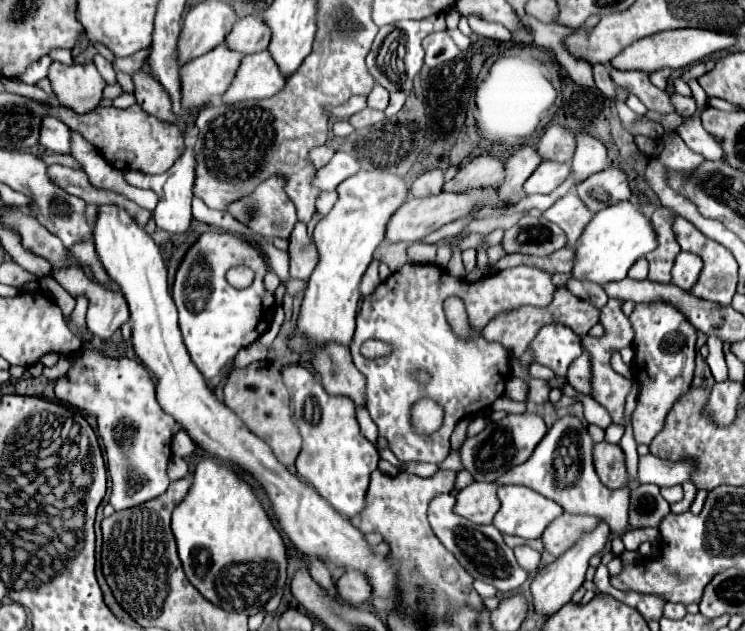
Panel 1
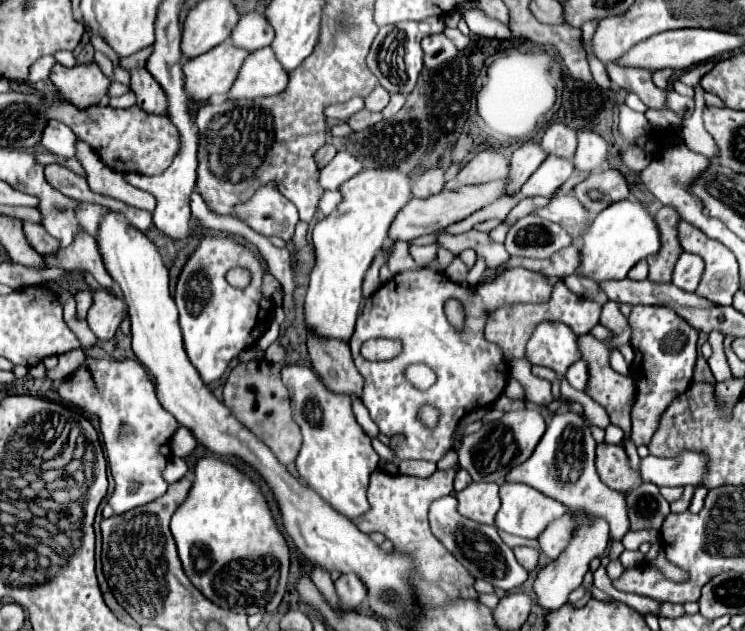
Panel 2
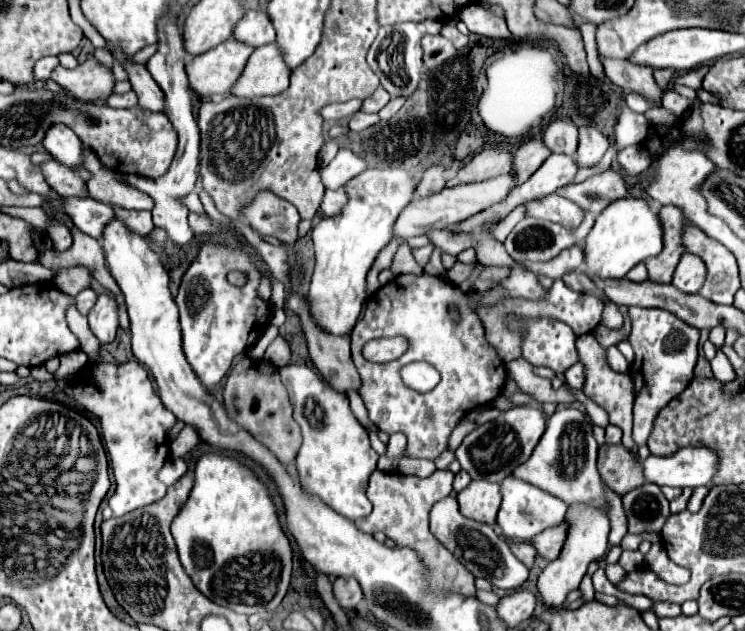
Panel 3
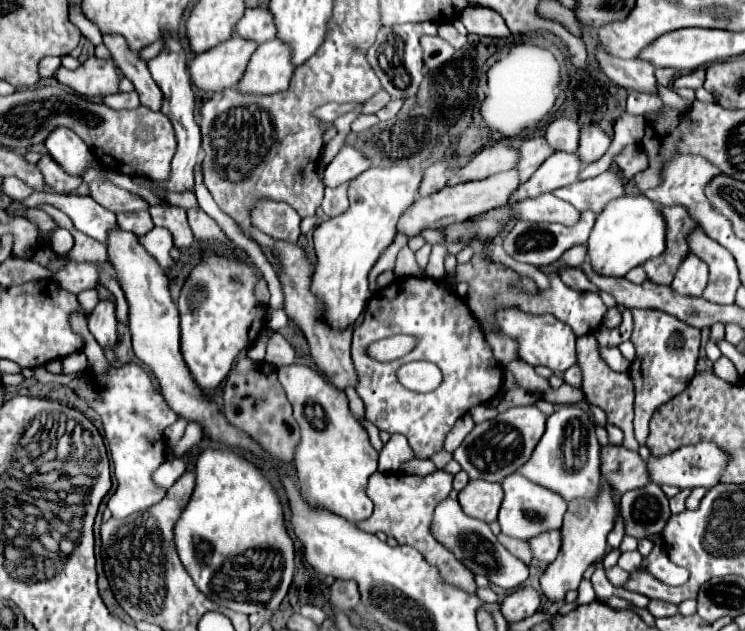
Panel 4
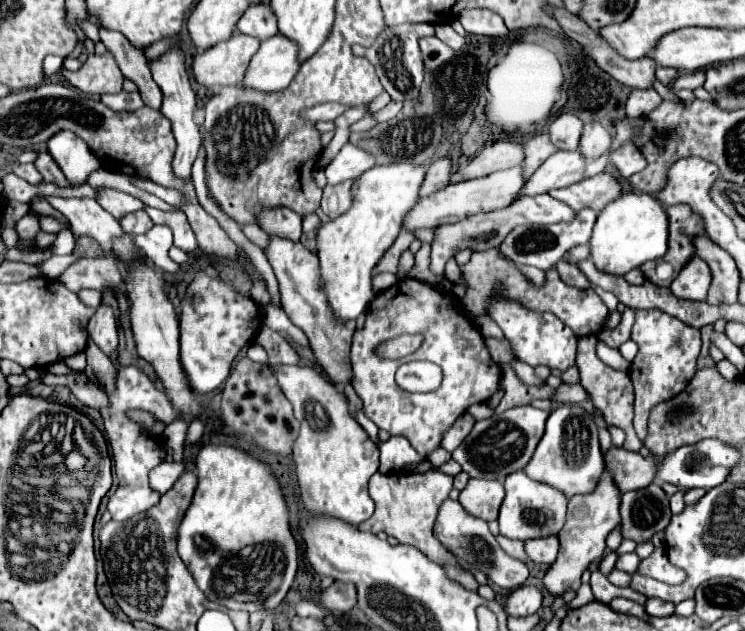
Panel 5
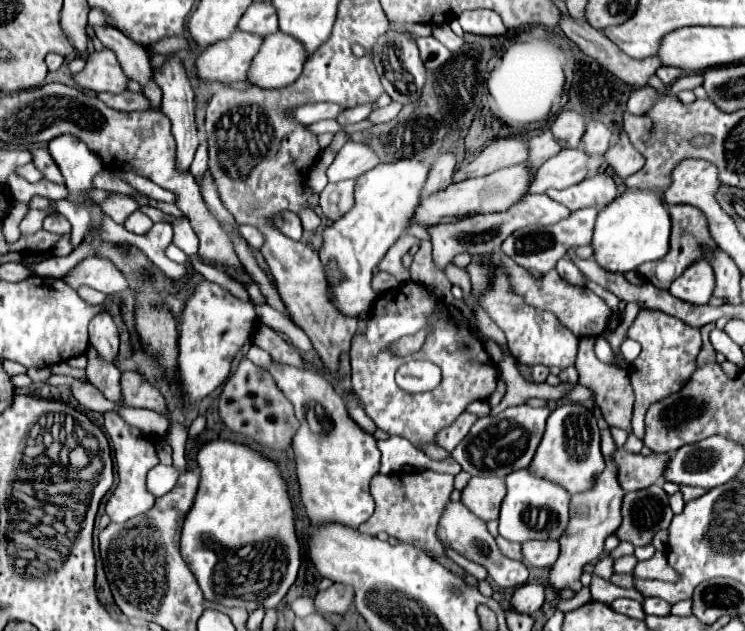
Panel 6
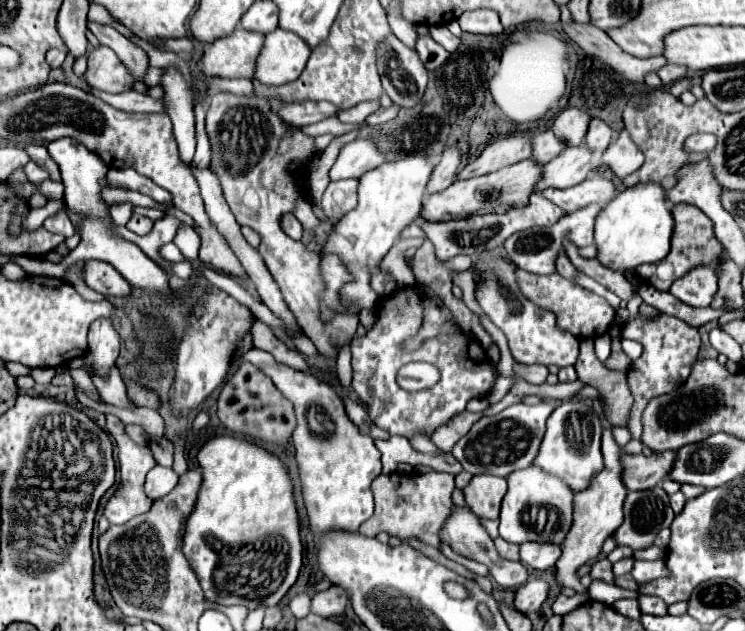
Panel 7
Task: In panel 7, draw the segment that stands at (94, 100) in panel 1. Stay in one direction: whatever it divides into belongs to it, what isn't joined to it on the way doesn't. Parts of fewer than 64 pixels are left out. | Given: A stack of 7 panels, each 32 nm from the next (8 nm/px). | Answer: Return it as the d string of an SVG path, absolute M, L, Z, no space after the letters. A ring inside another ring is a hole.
M96 46L88 54L88 70L84 80L106 92L124 92L132 90L136 78L132 72L116 58L116 54L108 46Z

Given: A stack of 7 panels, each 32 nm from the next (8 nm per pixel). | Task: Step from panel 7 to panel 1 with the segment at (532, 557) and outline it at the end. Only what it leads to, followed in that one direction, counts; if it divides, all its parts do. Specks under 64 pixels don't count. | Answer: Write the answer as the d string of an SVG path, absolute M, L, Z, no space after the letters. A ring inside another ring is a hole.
M564 512L544 530L542 534L544 550L552 558L558 558L574 544L574 538L580 536L580 532L588 532L592 524L596 524L594 516L576 516L576 514Z

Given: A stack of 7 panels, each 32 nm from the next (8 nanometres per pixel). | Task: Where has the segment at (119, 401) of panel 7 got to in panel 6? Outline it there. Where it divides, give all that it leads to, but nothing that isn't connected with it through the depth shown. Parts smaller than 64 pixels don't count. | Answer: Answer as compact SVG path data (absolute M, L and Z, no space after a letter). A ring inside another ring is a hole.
M88 348L86 356L88 356L88 368L86 368L88 380L104 394L104 398L108 398L110 402L116 404L122 394L120 370L114 364L102 362L92 348Z

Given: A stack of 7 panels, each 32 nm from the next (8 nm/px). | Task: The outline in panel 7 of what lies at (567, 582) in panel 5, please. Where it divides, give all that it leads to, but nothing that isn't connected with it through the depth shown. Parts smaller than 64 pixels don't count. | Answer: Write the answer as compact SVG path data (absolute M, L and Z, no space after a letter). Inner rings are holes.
M606 428L602 432L602 454L604 454L604 470L594 476L594 480L590 482L590 486L586 490L576 492L574 496L574 522L572 528L568 532L568 540L564 540L564 548L562 548L562 556L556 564L556 576L564 586L574 588L576 593L586 594L589 597L588 589L584 588L578 578L576 578L576 570L586 564L588 560L598 558L600 554L600 544L612 536L616 532L616 528L622 524L624 520L624 512L622 512L622 504L624 498L628 494L622 474L624 474L624 464L622 464L622 448L616 444L612 430Z

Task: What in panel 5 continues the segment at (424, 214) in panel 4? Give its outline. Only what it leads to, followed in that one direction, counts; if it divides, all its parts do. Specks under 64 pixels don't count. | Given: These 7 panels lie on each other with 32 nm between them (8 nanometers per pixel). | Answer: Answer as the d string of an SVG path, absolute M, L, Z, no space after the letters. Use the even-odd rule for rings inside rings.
M520 166L500 170L500 172L494 172L494 174L484 176L484 178L474 178L474 180L450 184L448 188L442 188L440 192L434 192L428 198L420 198L416 208L412 208L412 212L408 214L408 220L404 220L404 228L408 232L412 232L416 228L434 228L434 226L440 226L440 224L460 222L460 220L464 220L466 216L472 216L472 214L508 208L514 200L518 200L524 184L526 184L526 180L524 180Z

